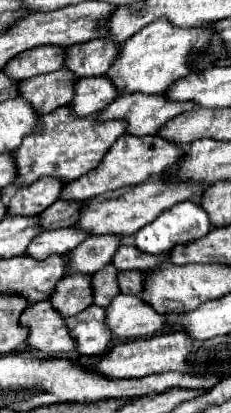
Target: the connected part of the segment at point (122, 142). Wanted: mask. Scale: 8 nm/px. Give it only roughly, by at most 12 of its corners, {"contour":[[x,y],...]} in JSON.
{"contour":[[158,135],[124,137],[94,171],[64,185],[64,201],[88,201],[140,185],[180,161]]}

